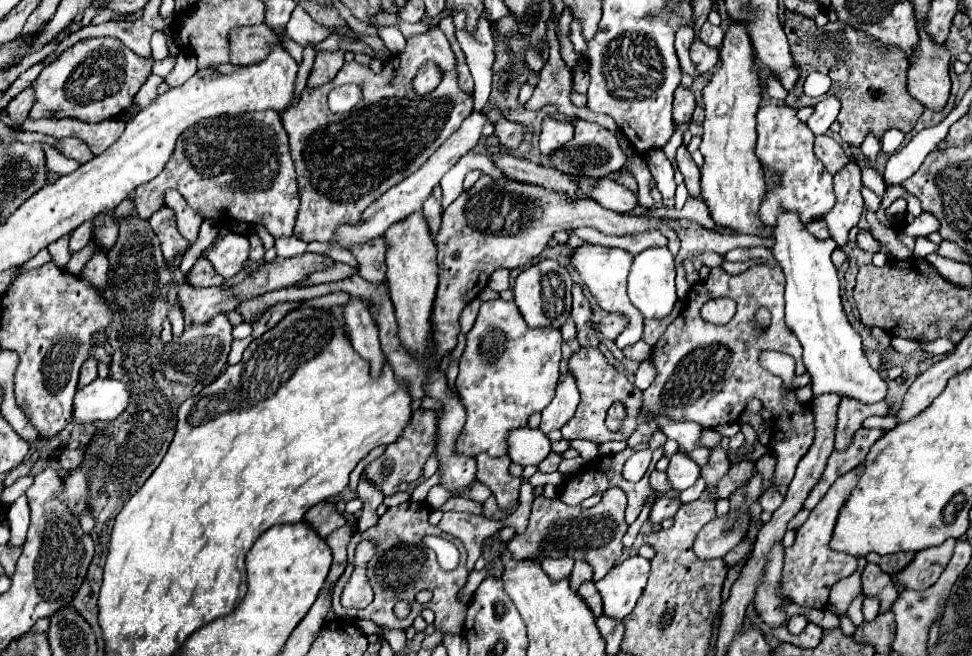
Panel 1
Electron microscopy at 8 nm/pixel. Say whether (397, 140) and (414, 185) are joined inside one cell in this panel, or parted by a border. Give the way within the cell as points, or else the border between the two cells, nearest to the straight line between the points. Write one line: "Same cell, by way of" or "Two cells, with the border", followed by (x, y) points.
Two cells, with the border (378, 200), (383, 194), (386, 194), (391, 188), (399, 184), (399, 182), (402, 182), (405, 178), (411, 176), (413, 172), (419, 170), (441, 144)

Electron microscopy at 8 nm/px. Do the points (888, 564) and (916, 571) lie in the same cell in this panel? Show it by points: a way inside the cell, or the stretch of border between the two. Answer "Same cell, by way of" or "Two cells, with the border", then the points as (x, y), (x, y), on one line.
Two cells, with the border (892, 575), (895, 575), (897, 572), (903, 571), (911, 563), (911, 560), (914, 560), (916, 553)

